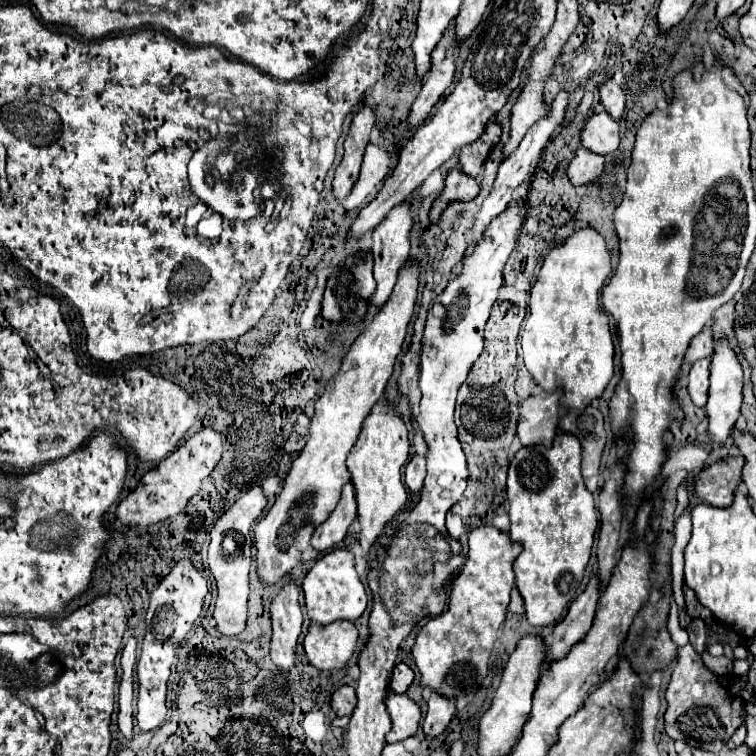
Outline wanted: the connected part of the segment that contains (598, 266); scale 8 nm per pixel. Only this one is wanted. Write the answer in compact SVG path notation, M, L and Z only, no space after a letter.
M591 227L575 231L563 245L551 249L545 257L543 267L539 271L537 283L531 289L529 315L523 321L521 331L521 347L523 361L535 383L551 393L563 389L561 407L565 409L583 409L593 399L599 399L613 377L613 339L609 331L609 317L603 311L599 301L599 291L605 285L605 279L611 275L611 253L607 249L605 239Z

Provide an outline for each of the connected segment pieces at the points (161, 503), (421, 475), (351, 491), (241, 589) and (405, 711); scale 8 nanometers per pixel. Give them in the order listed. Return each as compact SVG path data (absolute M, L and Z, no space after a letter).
M209 427L195 433L169 457L165 457L155 469L147 471L135 491L131 491L115 509L115 519L123 527L151 527L165 521L185 509L189 499L199 491L201 483L215 469L221 459L221 435Z
M415 455L405 467L405 483L411 491L421 491L425 479L425 457Z
M347 483L343 487L339 505L333 509L333 513L327 517L327 521L315 529L315 533L311 537L311 547L315 551L327 551L333 545L341 543L355 517L357 517L355 487L351 487L351 483Z
M259 485L251 487L241 499L235 501L231 509L227 509L219 521L211 529L211 545L209 545L209 569L217 581L217 601L215 601L215 621L217 629L235 637L245 629L247 621L247 601L249 601L249 565L251 565L251 525L263 513L267 505L267 497Z
M389 693L385 703L387 703L387 711L391 715L391 721L393 721L393 729L387 735L387 743L403 741L403 739L415 735L419 721L421 721L419 705L413 699L409 699L405 693L403 695Z

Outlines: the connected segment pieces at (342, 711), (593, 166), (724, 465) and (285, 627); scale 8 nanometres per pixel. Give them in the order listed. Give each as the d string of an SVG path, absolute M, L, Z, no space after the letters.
M345 685L339 687L333 697L331 697L331 709L341 717L341 715L351 715L355 709L355 689Z
M579 147L575 153L575 159L569 165L569 181L573 187L583 187L595 181L605 167L605 157L595 155L593 151L587 151L585 147Z
M725 457L695 477L695 493L713 507L729 507L737 485L741 483L743 457Z
M291 581L271 601L271 659L279 669L291 669L295 665L295 645L301 633L301 607L299 587Z

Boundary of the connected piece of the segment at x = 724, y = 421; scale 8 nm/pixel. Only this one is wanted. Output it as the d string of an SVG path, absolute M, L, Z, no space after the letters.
M727 343L715 345L715 355L711 359L711 387L709 387L709 401L705 405L707 419L709 419L709 435L715 443L725 443L731 435L731 429L741 415L741 401L743 401L743 369L739 365L737 355Z

